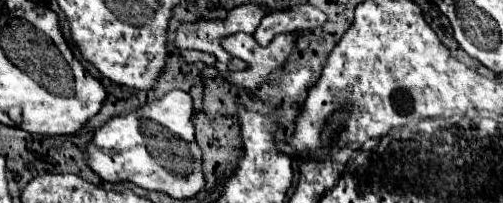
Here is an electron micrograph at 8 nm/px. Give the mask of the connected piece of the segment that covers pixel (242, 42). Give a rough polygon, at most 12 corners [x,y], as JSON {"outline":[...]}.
{"outline":[[246,33],[228,35],[222,47],[244,59],[252,91],[284,67],[296,33],[276,35],[260,47]]}

